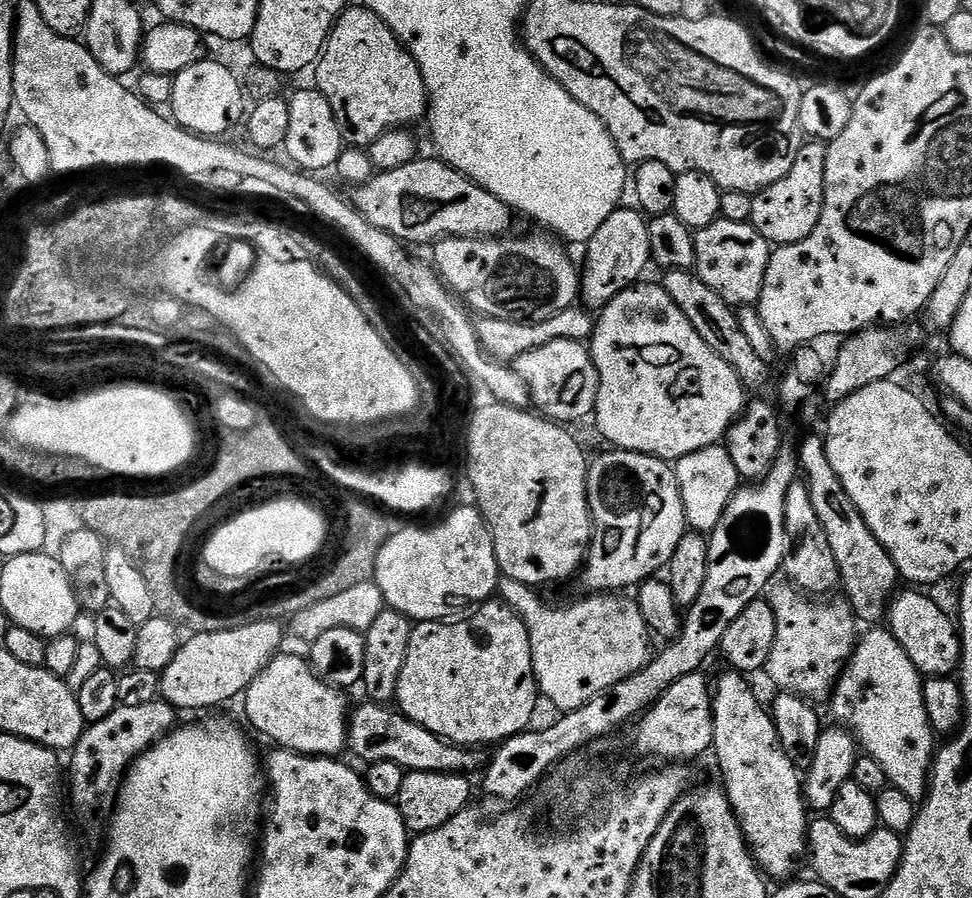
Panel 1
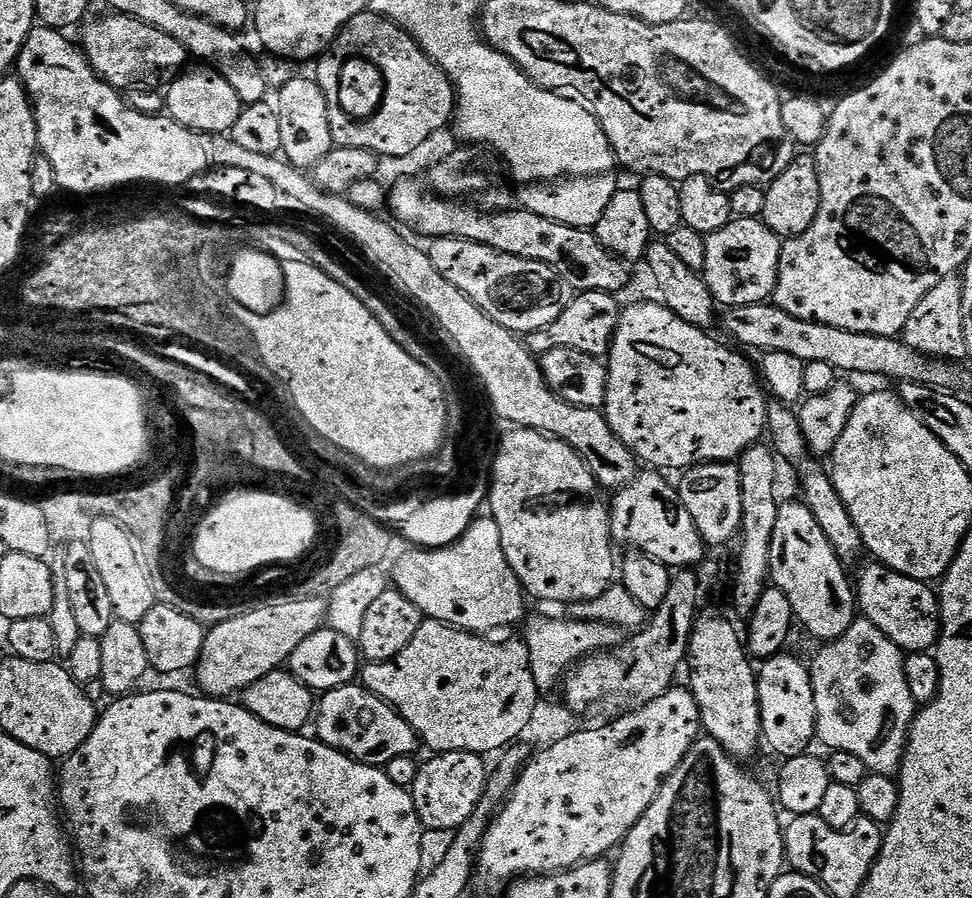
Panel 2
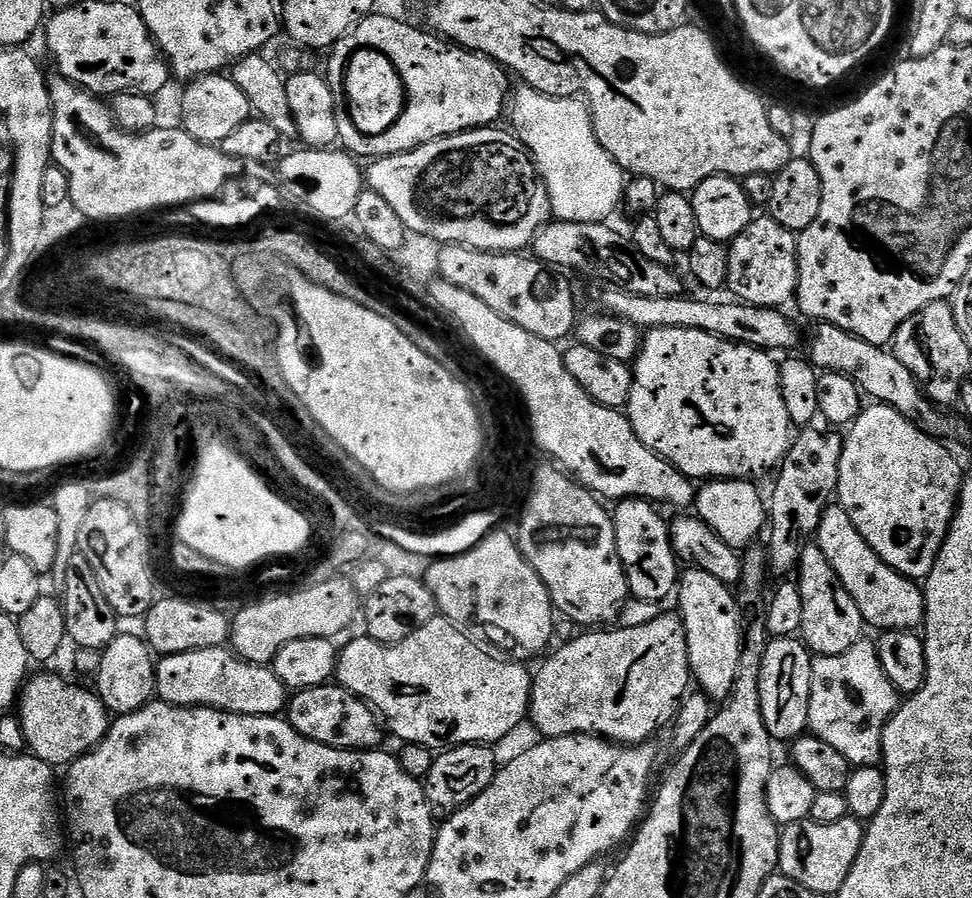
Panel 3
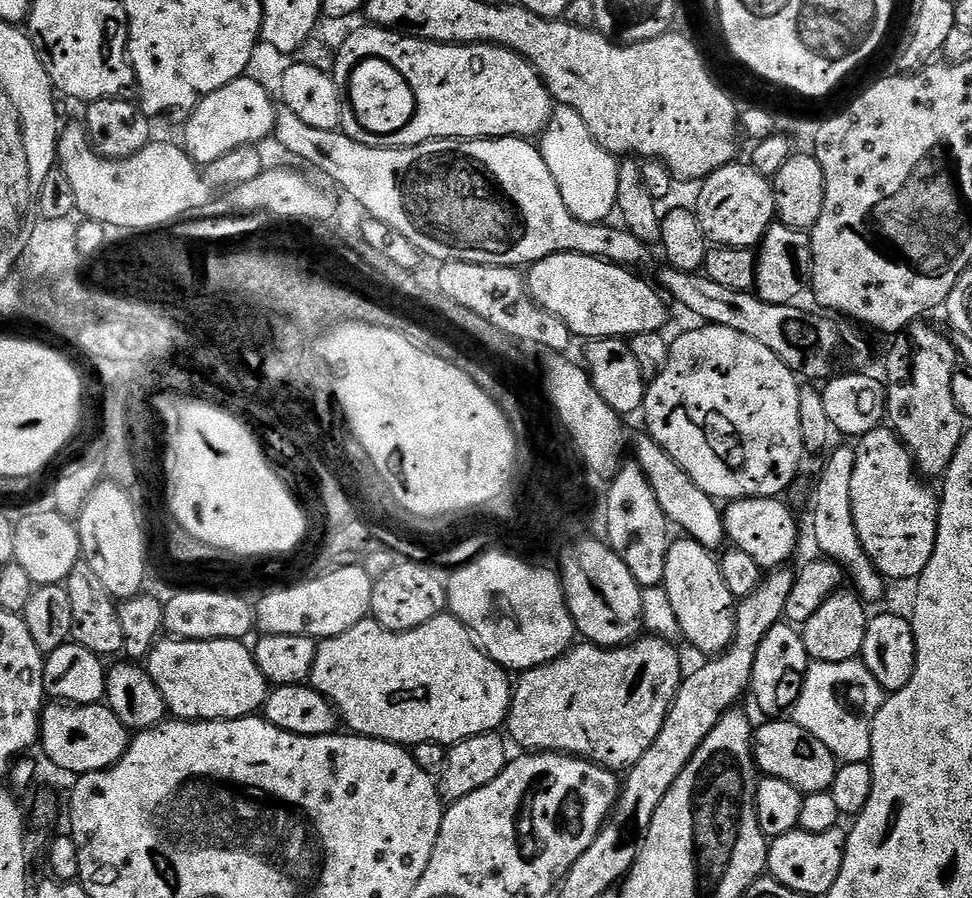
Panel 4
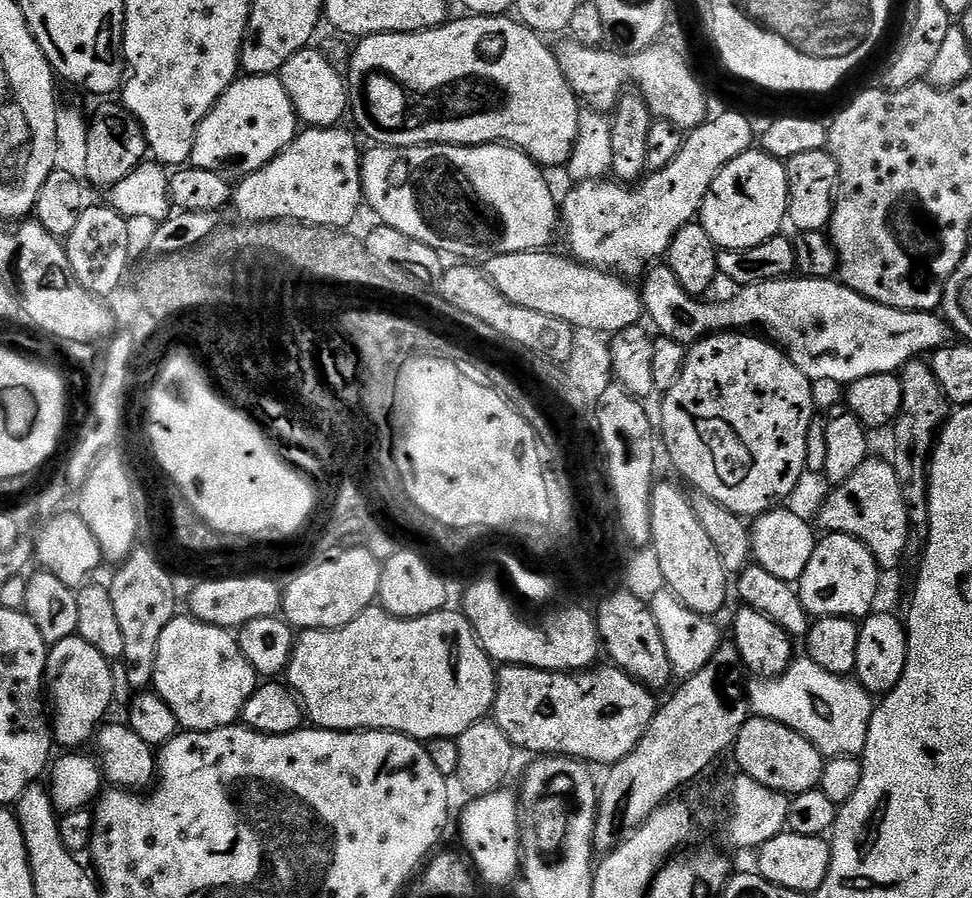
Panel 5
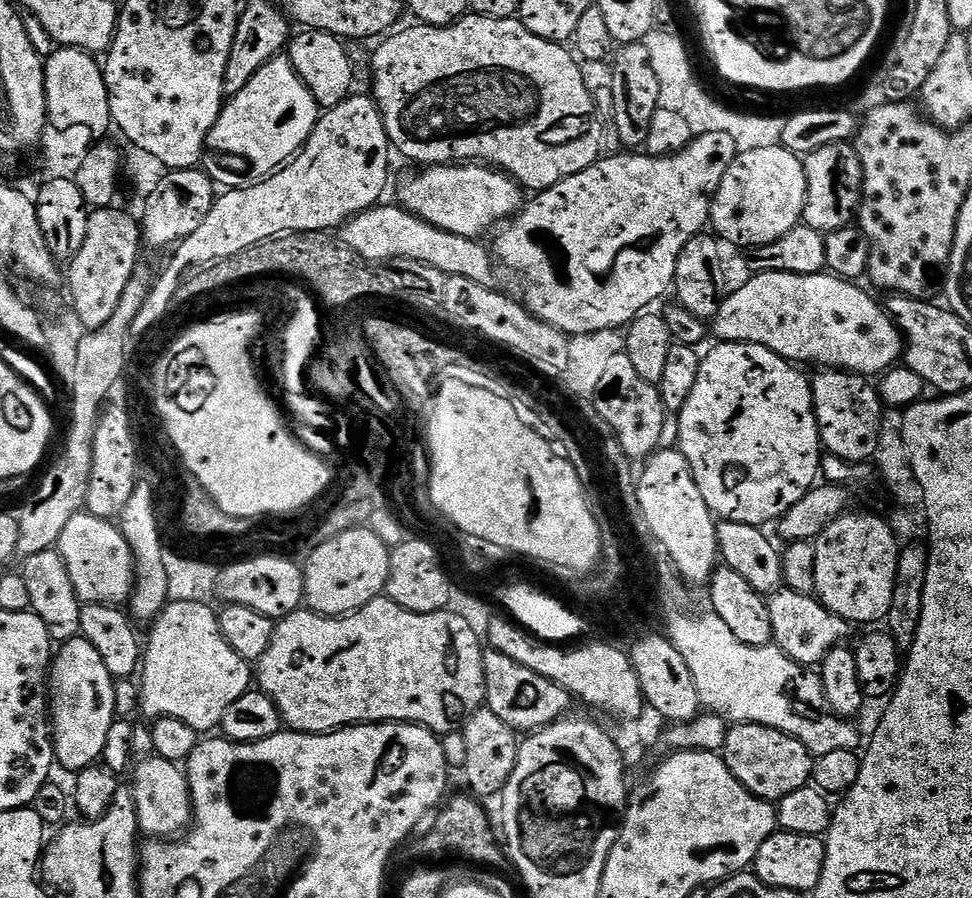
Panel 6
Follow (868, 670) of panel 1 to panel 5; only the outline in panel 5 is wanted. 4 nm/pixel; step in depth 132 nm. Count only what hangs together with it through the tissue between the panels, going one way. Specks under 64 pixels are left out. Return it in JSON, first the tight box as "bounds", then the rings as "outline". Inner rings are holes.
{"bounds":[747,659,874,757],"outline":[[[793,659],[779,678],[756,678],[747,685],[748,707],[767,720],[777,720],[802,734],[825,756],[859,757],[866,746],[866,734],[874,707],[874,697],[860,681],[835,676],[813,660]]]}

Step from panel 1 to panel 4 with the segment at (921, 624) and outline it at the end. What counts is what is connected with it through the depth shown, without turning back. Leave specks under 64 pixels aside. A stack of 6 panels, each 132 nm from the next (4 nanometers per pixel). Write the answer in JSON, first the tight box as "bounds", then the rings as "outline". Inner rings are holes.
{"bounds":[812,442,886,602],"outline":[[[844,442],[841,448],[835,448],[833,447],[827,453],[828,461],[825,462],[824,469],[820,472],[820,481],[817,482],[816,489],[812,492],[812,536],[816,539],[817,546],[824,551],[821,553],[827,559],[840,565],[850,584],[852,580],[851,587],[861,600],[865,602],[880,600],[884,596],[886,578],[876,568],[873,560],[868,557],[858,538],[850,502],[850,478],[854,478],[856,450],[848,442]]]}

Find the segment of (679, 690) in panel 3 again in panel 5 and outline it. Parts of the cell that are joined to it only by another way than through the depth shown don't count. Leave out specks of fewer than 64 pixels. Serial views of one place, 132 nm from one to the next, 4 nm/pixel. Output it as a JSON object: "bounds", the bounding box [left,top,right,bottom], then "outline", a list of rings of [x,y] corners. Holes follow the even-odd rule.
{"bounds":[491,666,658,765],"outline":[[[504,666],[496,677],[496,700],[491,715],[496,724],[510,738],[513,748],[544,756],[570,756],[589,765],[617,764],[646,734],[646,726],[654,718],[658,707],[653,689],[629,676],[622,668],[593,666],[583,672],[543,672],[537,668]]]}

